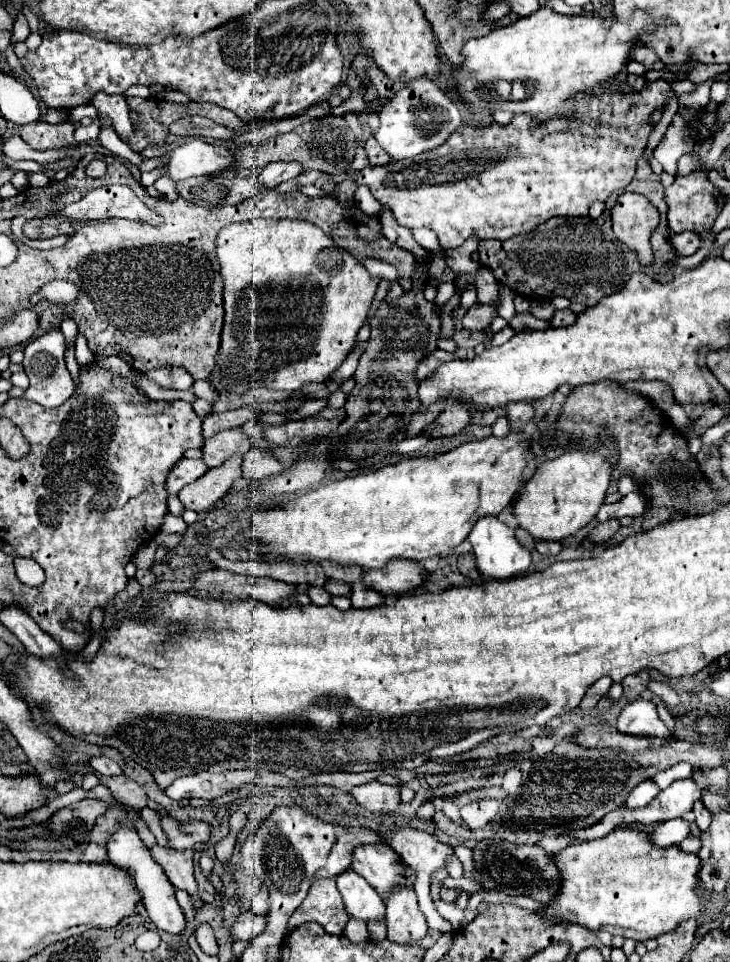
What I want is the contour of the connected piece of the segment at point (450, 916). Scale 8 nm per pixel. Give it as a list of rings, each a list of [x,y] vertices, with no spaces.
[[[438,871],[438,873],[434,873],[434,875],[432,875],[430,881],[430,893],[437,911],[452,924],[455,931],[458,931],[458,929],[463,929],[466,925],[471,923],[478,915],[478,911],[477,909],[469,908],[463,910],[455,906],[454,903],[446,904],[441,901],[439,895],[440,881],[442,881],[444,877],[448,877],[448,873],[446,873],[446,871]]]

